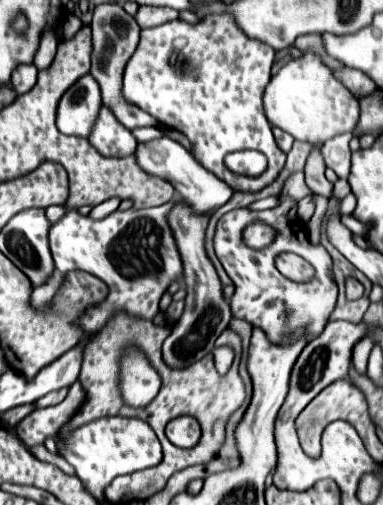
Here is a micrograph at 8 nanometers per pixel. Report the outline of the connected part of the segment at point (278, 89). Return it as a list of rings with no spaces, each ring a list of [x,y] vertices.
[[[302,52],[272,76],[264,92],[264,108],[270,124],[308,144],[324,144],[338,134],[352,132],[360,114],[359,100],[332,76],[332,70],[314,52]]]

